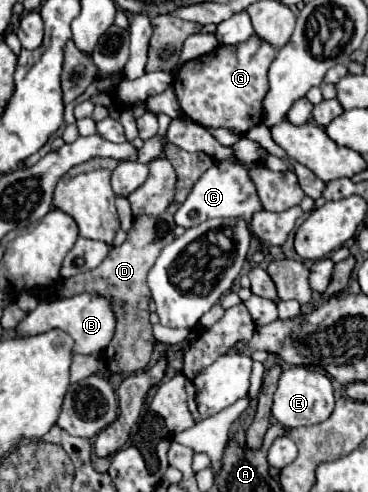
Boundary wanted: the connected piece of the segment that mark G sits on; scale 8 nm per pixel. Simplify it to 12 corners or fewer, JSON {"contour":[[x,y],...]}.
{"contour":[[251,36],[181,66],[173,88],[201,126],[247,132],[275,48]]}

